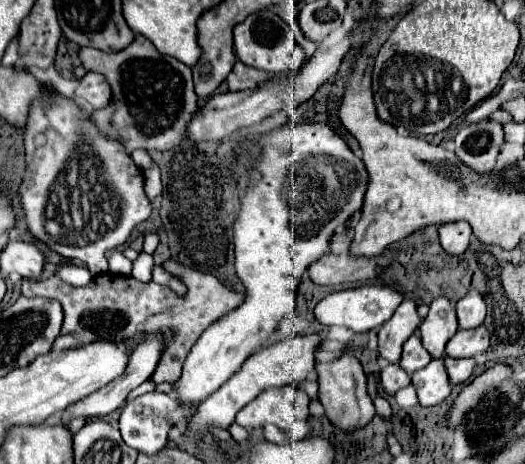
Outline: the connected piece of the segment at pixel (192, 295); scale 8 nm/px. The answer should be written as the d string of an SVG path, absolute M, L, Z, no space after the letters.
M173 260L167 262L167 268L181 276L181 280L187 286L187 296L177 298L169 288L159 286L155 282L143 284L133 280L131 276L117 276L117 274L101 274L91 280L89 286L85 288L75 288L67 282L63 282L57 276L51 276L45 282L35 282L35 280L23 280L23 296L43 296L43 298L55 298L61 302L65 320L63 320L63 334L57 336L53 348L55 350L67 350L79 344L89 344L97 340L99 336L105 338L121 338L121 340L131 340L137 342L145 332L157 332L161 328L173 330L173 344L165 348L161 362L151 376L155 384L159 382L177 382L181 378L181 366L185 362L185 356L197 342L199 334L215 322L221 314L231 312L241 304L243 294L237 294L233 290L227 290L215 276L211 274L201 274L197 270L185 268Z

